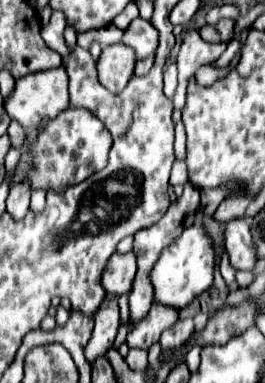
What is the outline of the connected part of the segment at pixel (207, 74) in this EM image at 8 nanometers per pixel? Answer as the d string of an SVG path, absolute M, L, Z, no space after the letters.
M241 49L230 62L229 66L224 68L214 68L211 65L204 65L200 67L194 74L198 84L201 86L210 86L216 80L223 78L231 69L233 69L239 62L241 57Z

